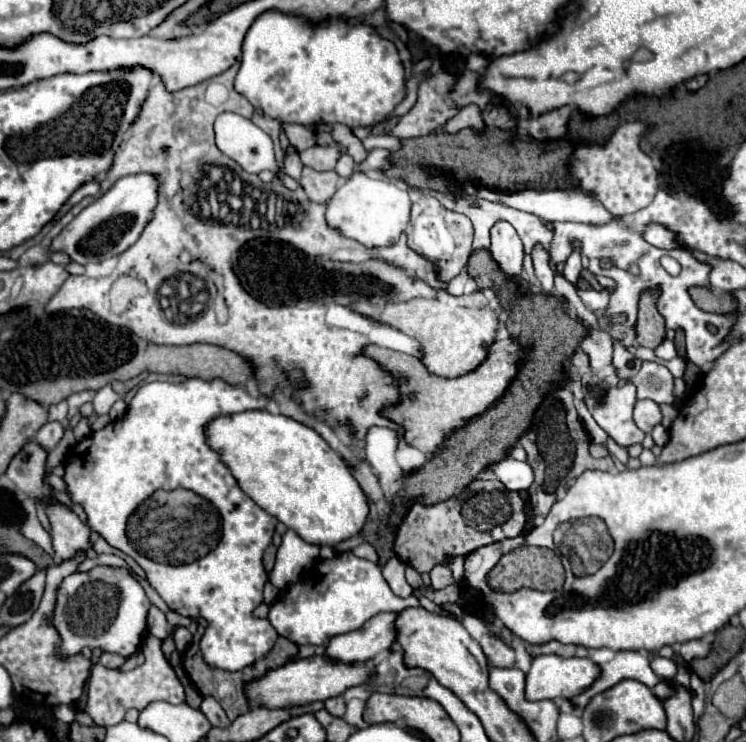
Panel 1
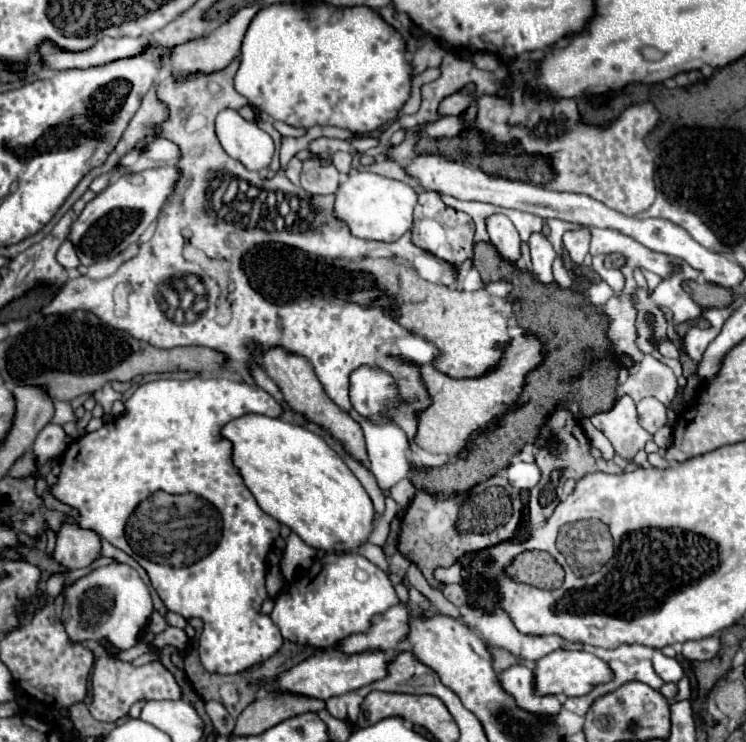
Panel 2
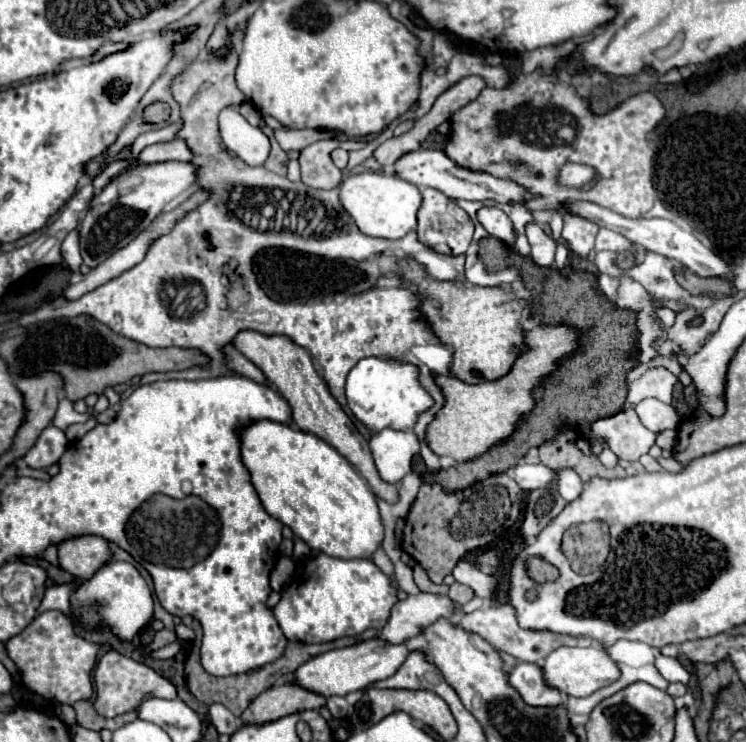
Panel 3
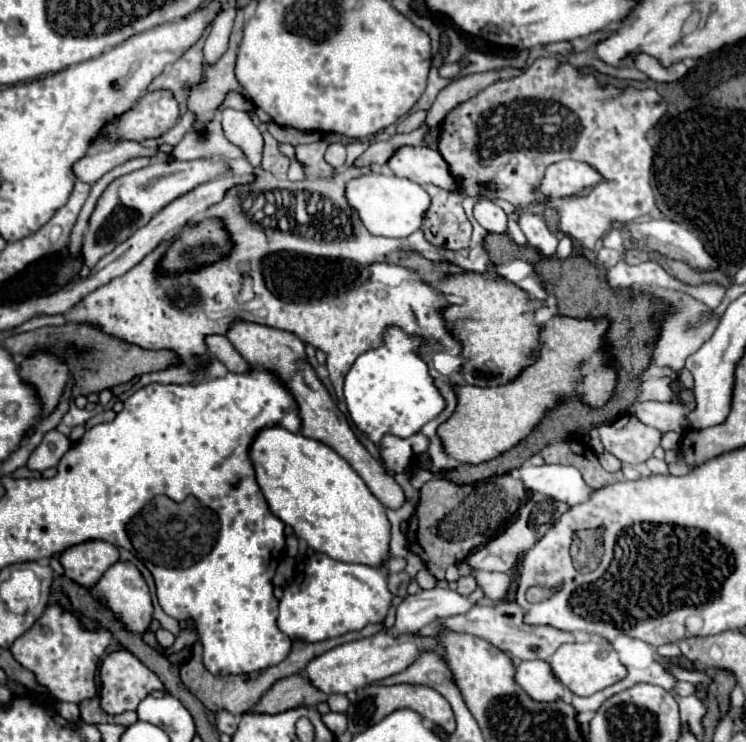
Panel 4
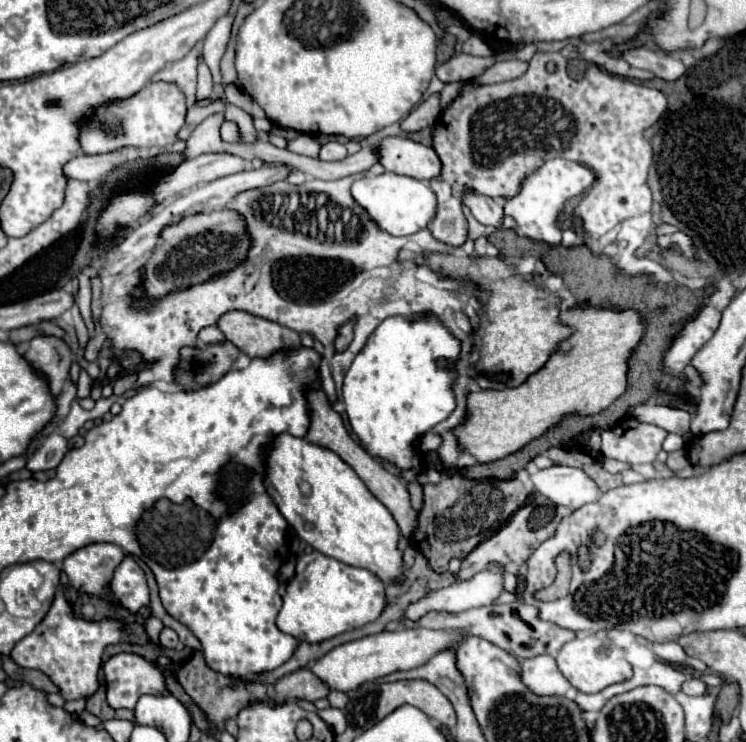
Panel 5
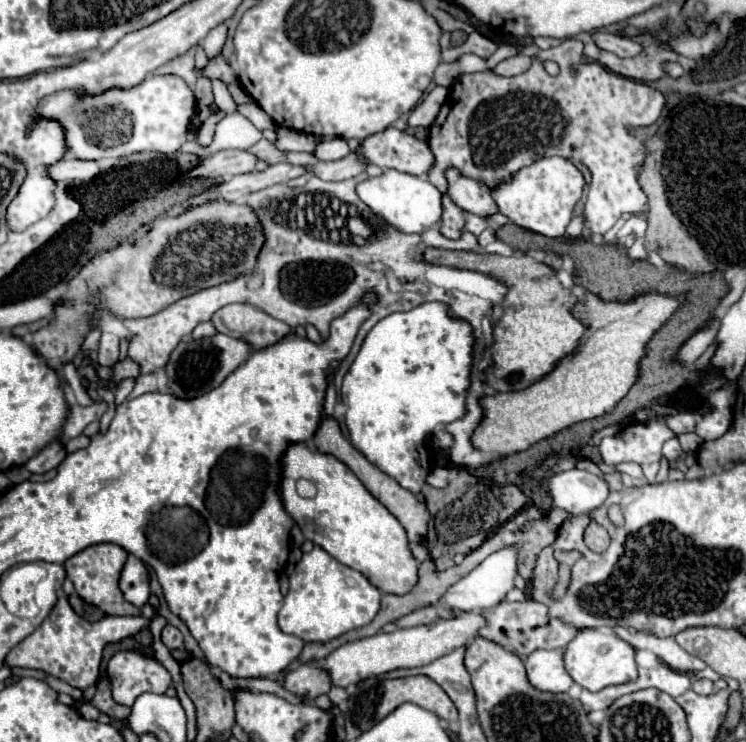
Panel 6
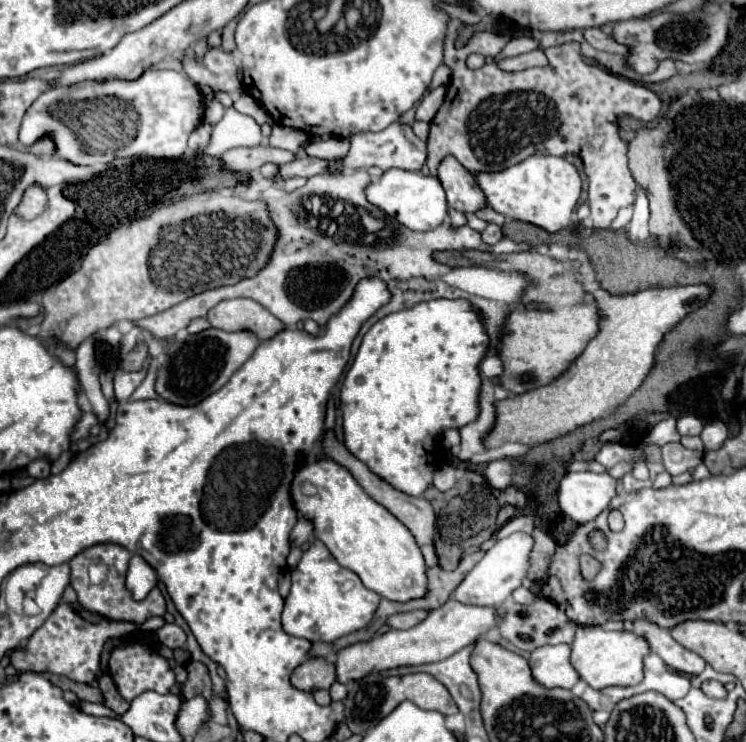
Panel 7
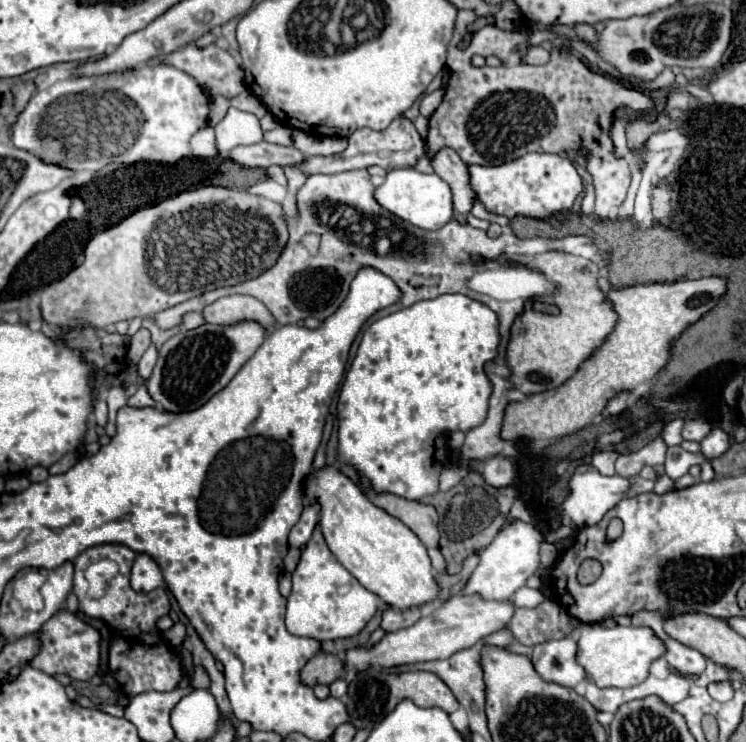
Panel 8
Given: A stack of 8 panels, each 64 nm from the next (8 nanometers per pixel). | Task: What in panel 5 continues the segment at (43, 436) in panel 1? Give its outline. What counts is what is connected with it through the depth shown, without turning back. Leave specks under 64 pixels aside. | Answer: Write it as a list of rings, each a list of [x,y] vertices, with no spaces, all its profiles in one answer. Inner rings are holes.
[[[48,434],[42,444],[36,448],[36,452],[28,458],[26,468],[30,472],[40,472],[40,470],[50,470],[56,468],[64,454],[68,452],[68,442],[60,434]]]

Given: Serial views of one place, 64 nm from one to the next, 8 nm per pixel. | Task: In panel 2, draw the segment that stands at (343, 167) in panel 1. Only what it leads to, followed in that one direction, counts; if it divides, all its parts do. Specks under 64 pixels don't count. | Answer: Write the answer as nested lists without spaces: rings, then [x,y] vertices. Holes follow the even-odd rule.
[[[336,152],[334,154],[334,166],[340,170],[340,172],[350,172],[350,162],[352,162],[352,154],[348,152]]]

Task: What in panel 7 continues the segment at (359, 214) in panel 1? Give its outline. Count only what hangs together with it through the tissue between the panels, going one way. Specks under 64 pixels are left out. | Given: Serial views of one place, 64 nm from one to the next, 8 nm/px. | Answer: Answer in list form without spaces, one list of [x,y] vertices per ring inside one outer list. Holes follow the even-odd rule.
[[[390,168],[388,172],[382,174],[378,182],[372,182],[366,188],[366,196],[368,202],[376,204],[380,210],[388,212],[388,216],[400,220],[400,224],[412,230],[434,230],[446,220],[448,214],[448,200],[442,182],[434,176],[424,176],[420,172]]]

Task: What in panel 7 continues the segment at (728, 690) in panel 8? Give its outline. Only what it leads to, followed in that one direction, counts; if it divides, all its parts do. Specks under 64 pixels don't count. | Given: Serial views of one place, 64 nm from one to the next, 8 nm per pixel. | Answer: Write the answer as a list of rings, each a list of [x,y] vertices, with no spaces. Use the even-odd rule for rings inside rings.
[[[710,680],[710,682],[704,682],[702,684],[702,692],[704,694],[708,694],[710,698],[726,698],[726,688],[724,688],[724,684],[720,684],[720,682],[714,682],[714,680]]]

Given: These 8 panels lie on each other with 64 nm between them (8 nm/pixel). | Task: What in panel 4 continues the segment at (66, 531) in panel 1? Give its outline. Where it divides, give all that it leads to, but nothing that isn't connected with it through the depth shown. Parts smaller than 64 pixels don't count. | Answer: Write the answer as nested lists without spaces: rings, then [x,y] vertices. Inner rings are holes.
[[[88,540],[84,544],[72,546],[60,556],[64,574],[84,588],[94,588],[96,582],[102,578],[104,570],[108,570],[118,560],[118,548],[102,540]]]

